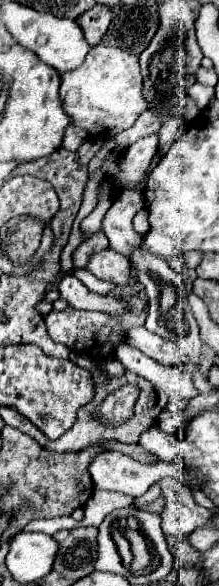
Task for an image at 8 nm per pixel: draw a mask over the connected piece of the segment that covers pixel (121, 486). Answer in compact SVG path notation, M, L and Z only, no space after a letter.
M114 450L98 454L90 464L90 474L96 490L114 490L132 498L142 496L156 480L168 474L182 478L180 468L172 462L158 462L154 466L146 466Z

